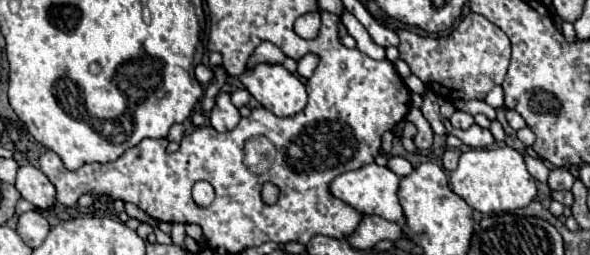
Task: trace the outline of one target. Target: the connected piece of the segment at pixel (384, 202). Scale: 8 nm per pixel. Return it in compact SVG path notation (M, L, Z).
M366 164L358 170L352 170L352 172L344 172L340 176L336 176L332 182L330 182L330 192L342 200L344 204L356 208L358 212L362 214L378 214L390 222L398 222L404 218L402 214L402 206L398 202L398 184L400 184L400 178L386 166L378 166L378 164Z

